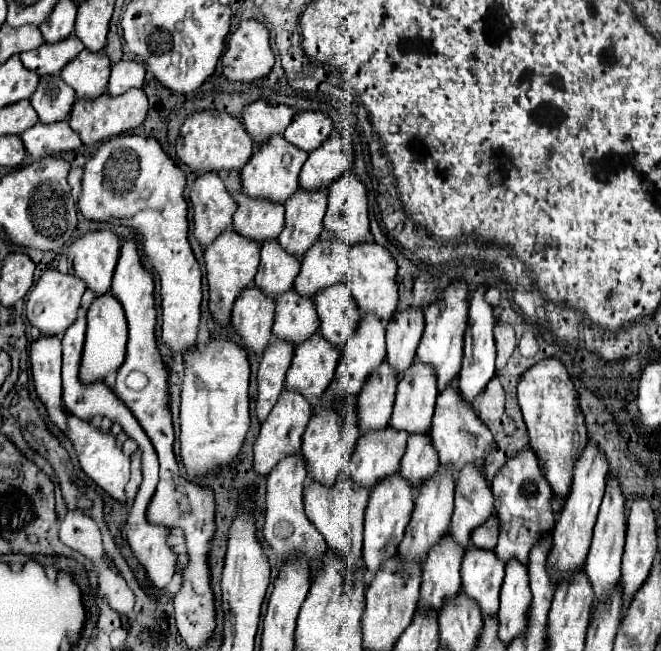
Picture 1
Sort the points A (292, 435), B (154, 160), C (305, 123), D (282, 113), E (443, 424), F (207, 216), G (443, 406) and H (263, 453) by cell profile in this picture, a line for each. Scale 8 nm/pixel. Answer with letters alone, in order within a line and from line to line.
A H
B
C
D
E G
F

